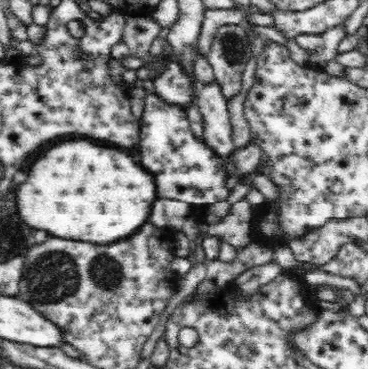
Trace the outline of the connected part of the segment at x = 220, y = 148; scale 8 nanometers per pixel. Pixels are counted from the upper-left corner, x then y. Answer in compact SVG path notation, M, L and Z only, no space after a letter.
M216 79L210 81L210 83L205 83L204 87L197 91L195 101L196 106L198 106L198 112L200 112L204 122L205 143L216 155L223 158L229 156L236 147L231 139L233 129L227 109L227 98L226 95L223 95L222 86L218 84Z

